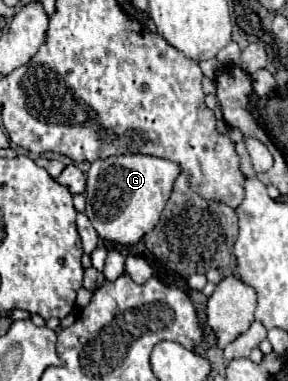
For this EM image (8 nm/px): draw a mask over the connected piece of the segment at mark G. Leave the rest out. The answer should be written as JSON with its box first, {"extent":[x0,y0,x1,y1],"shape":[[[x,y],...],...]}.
{"extent":[86,155,180,245],"shape":[[[116,155],[94,161],[86,187],[86,215],[96,233],[104,241],[134,245],[160,219],[160,213],[172,193],[172,185],[180,175],[178,163],[150,155]]]}

